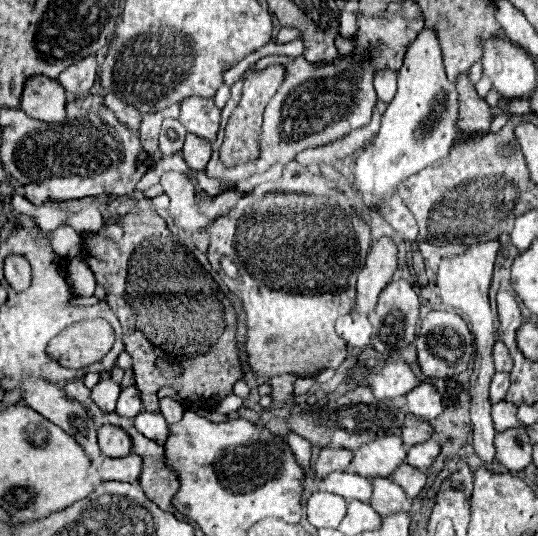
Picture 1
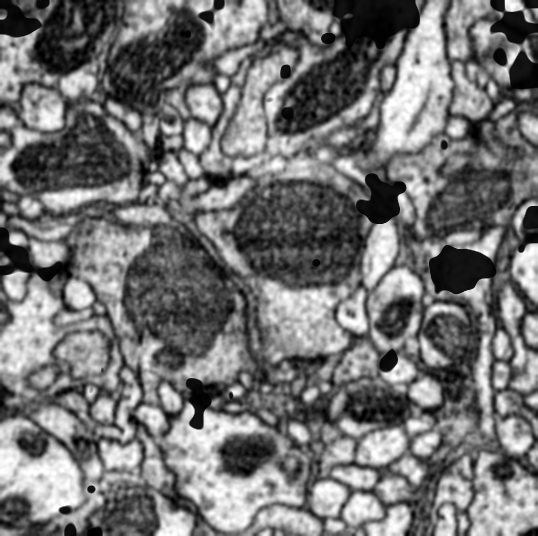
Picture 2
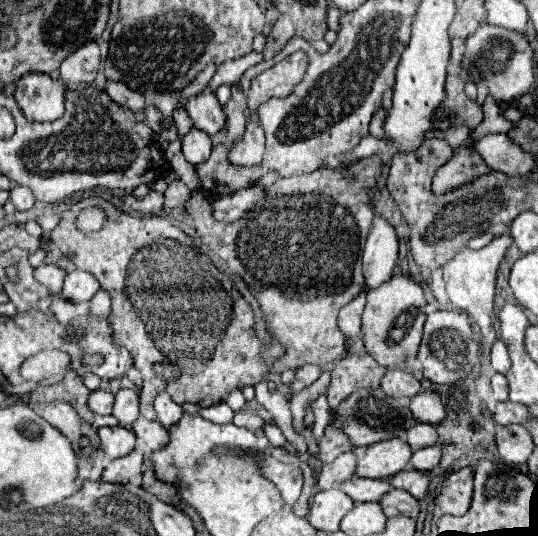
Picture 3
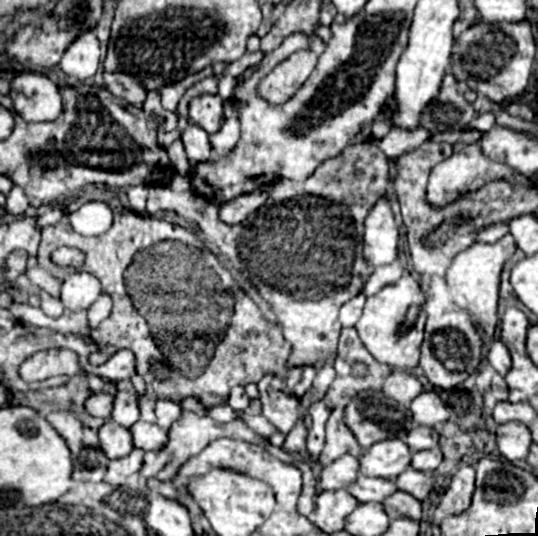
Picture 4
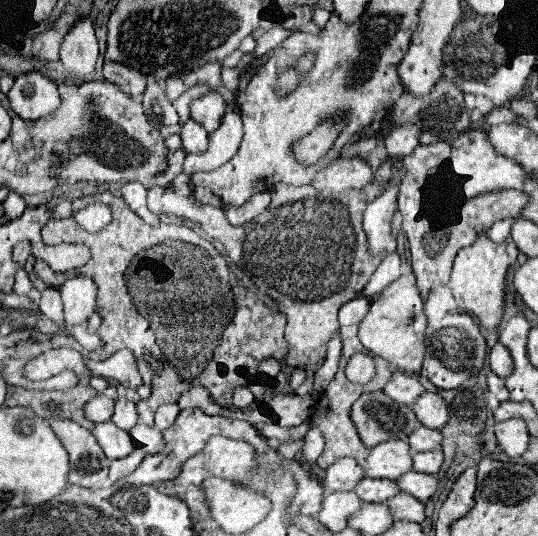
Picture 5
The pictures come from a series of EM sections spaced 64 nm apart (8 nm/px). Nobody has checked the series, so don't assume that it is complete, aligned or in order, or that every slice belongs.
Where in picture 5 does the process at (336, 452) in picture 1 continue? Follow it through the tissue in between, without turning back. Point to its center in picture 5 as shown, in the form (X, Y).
(344, 475)

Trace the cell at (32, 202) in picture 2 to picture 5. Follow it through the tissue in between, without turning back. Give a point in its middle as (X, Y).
(15, 205)

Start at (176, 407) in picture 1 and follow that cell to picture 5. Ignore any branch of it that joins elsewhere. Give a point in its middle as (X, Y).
(165, 417)

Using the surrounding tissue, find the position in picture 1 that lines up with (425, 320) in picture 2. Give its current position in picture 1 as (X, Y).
(424, 331)

